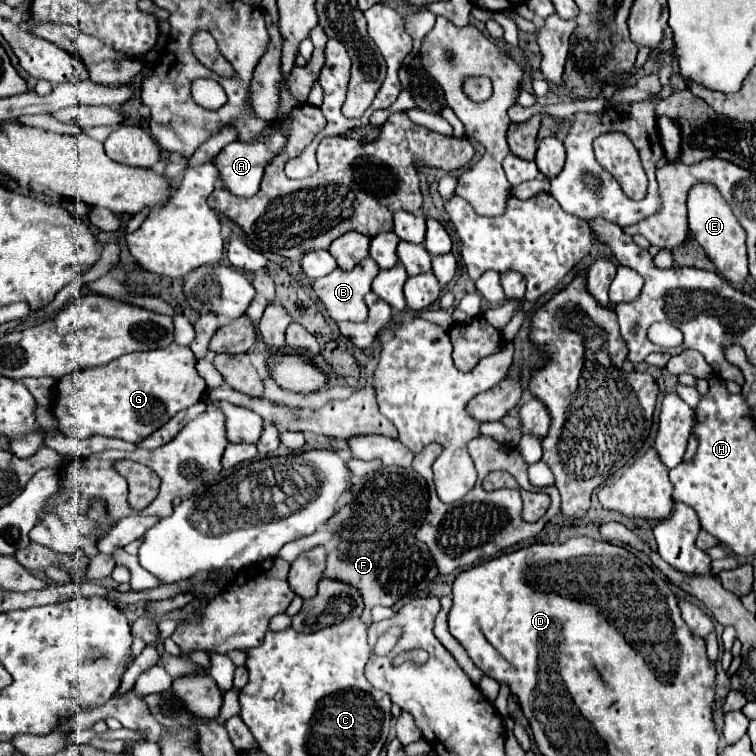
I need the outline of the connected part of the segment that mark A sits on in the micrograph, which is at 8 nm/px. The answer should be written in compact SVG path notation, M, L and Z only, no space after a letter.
M274 132L270 140L264 140L260 134L252 144L232 142L224 146L212 162L220 172L224 188L234 196L248 198L258 192L268 156L274 156L282 146L284 136L280 136L280 132Z

